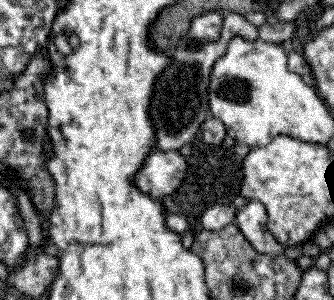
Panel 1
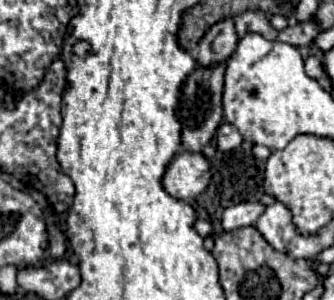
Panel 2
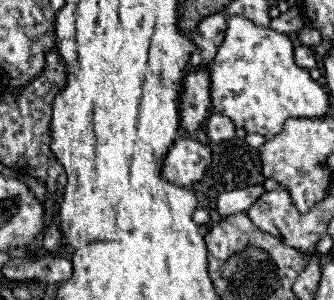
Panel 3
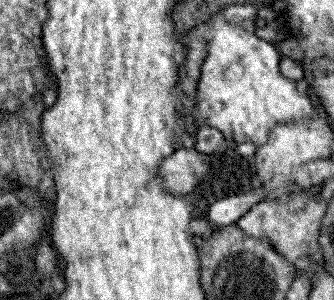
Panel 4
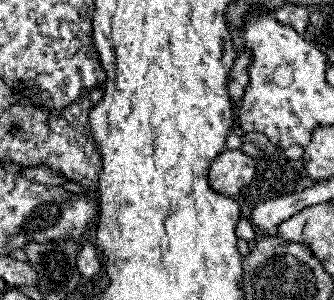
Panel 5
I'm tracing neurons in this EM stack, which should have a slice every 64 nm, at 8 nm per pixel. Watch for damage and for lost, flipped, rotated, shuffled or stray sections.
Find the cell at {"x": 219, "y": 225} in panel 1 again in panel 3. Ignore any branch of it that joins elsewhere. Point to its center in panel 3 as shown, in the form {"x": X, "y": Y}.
{"x": 229, "y": 204}

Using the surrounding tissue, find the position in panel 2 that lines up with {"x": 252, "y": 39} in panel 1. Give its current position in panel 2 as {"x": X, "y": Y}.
{"x": 268, "y": 41}

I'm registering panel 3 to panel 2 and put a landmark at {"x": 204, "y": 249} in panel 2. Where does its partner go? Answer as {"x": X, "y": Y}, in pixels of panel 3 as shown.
{"x": 196, "y": 237}

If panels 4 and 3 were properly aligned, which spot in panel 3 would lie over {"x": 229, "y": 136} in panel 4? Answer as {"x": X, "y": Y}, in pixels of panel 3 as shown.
{"x": 240, "y": 126}

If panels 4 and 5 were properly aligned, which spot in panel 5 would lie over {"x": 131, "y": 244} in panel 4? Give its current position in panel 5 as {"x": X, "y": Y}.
{"x": 173, "y": 244}

